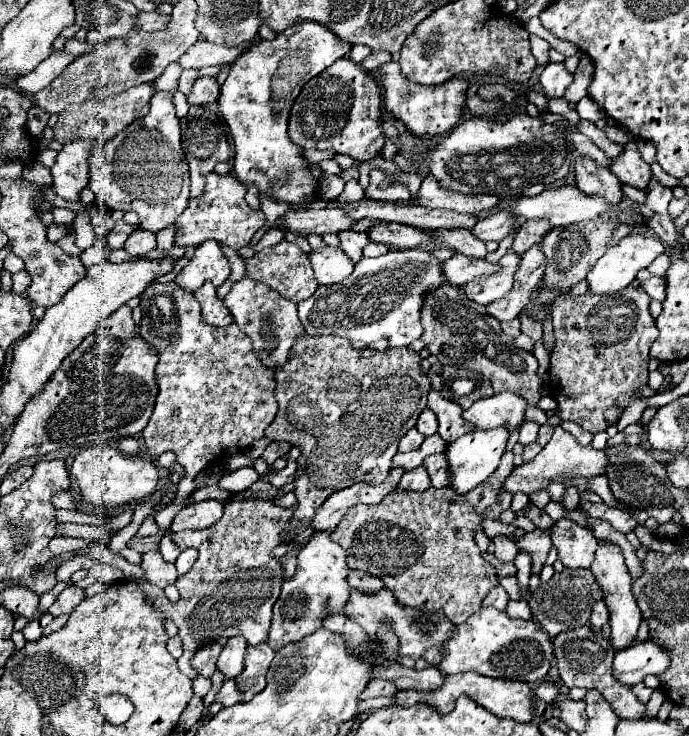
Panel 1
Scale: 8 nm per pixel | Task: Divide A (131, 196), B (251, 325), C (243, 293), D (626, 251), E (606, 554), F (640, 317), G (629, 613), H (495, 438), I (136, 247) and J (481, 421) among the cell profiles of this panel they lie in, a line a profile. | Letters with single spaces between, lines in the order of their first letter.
A
B C
D
E G
F
H
I
J

